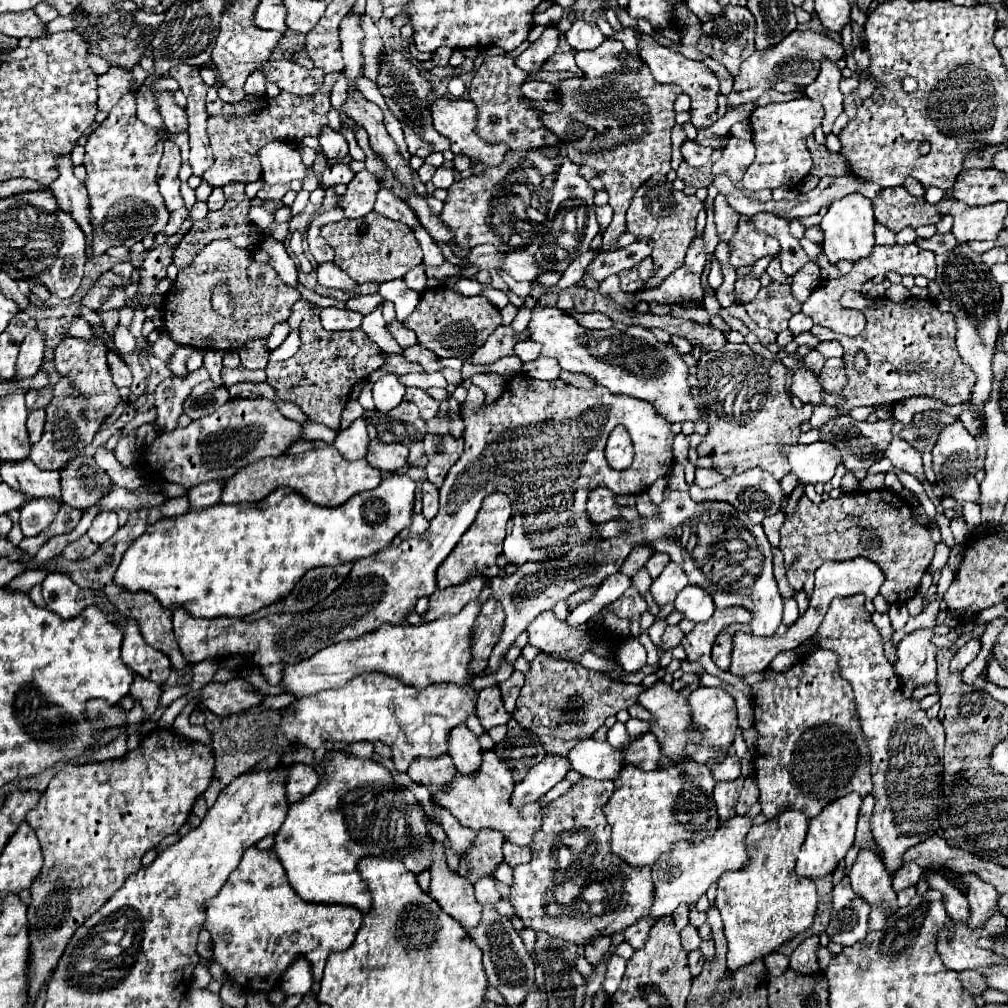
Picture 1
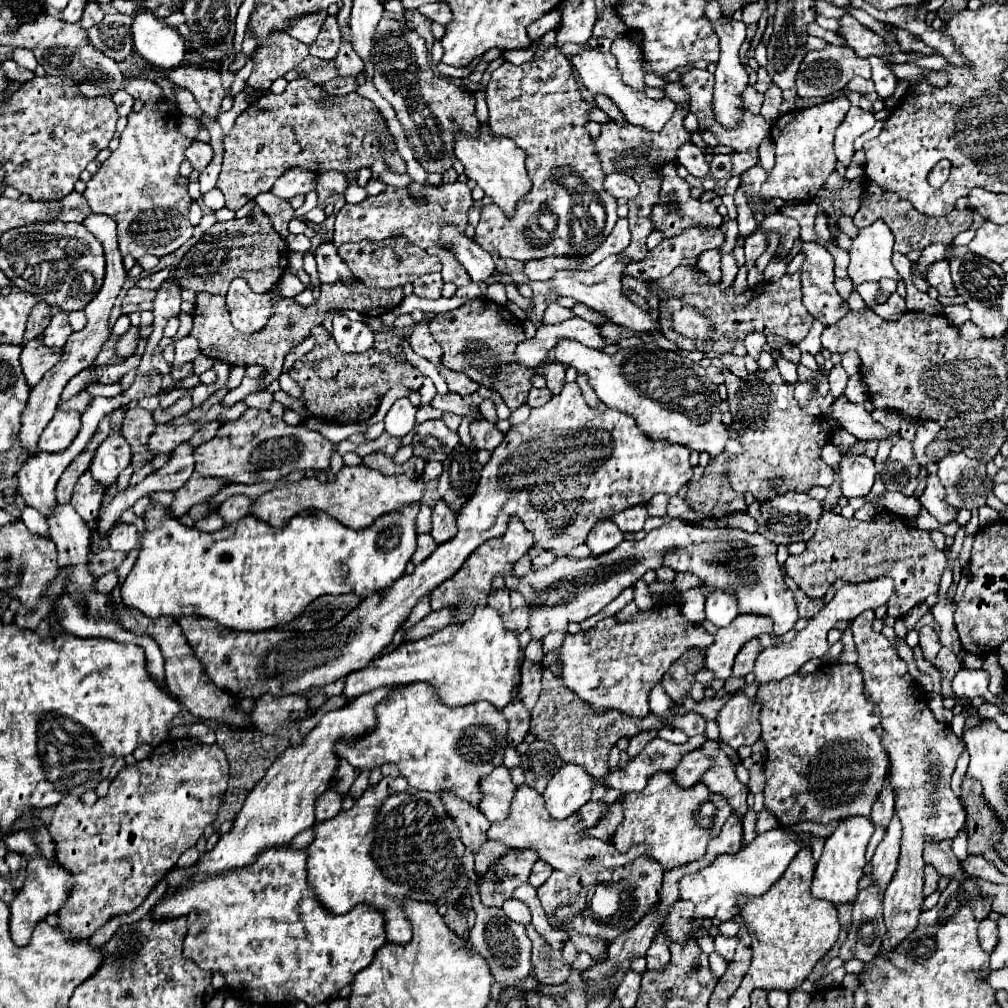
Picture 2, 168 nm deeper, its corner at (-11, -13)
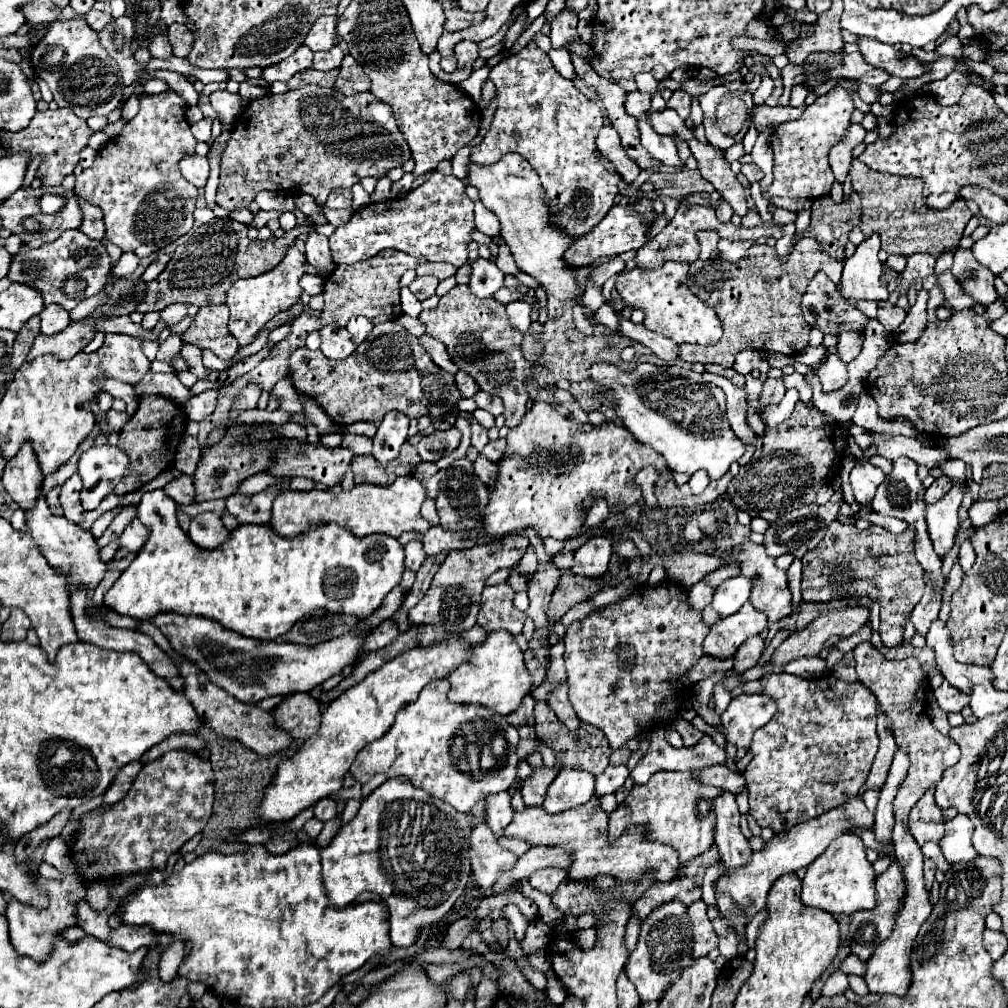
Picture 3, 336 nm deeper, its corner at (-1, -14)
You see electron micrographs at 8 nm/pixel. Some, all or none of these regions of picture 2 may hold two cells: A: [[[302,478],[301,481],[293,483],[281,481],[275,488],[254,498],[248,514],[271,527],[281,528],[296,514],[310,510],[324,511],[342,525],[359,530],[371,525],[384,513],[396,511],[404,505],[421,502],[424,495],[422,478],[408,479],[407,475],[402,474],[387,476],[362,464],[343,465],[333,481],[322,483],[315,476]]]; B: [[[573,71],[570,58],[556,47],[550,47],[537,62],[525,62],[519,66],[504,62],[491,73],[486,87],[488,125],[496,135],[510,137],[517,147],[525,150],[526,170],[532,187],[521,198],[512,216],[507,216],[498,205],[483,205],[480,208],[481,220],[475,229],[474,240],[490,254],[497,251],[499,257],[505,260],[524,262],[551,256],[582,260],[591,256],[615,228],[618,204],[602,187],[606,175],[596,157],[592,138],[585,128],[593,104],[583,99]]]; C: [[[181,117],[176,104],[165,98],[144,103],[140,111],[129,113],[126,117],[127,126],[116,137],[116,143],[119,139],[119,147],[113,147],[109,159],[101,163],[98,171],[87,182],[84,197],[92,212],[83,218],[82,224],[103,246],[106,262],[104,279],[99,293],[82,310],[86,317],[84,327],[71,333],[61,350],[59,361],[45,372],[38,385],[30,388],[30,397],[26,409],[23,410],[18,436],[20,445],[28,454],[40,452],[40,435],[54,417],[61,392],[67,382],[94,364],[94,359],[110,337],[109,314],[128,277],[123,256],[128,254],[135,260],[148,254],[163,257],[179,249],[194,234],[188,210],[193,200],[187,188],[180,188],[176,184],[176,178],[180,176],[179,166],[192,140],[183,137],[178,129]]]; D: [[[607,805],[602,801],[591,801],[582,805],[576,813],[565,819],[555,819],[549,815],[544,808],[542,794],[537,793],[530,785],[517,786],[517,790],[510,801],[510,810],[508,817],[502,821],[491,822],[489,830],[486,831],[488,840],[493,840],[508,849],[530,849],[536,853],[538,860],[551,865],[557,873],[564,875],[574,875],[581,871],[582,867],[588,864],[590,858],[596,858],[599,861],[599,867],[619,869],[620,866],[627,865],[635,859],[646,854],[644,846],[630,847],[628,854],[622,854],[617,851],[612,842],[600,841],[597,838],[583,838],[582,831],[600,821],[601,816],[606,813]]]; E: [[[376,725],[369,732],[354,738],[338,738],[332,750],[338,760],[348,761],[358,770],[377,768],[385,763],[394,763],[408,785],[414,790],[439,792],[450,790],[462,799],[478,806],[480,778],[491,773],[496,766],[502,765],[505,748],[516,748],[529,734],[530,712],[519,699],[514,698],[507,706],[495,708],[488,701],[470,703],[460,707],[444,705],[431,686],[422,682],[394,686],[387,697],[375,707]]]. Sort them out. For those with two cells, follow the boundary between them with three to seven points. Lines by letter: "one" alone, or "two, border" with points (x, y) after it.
A: one
B: one
C: two, border (92, 212), (97, 211), (107, 214), (114, 221), (117, 248), (122, 256)
D: one
E: two, border (498, 709), (507, 723), (505, 739), (508, 745)

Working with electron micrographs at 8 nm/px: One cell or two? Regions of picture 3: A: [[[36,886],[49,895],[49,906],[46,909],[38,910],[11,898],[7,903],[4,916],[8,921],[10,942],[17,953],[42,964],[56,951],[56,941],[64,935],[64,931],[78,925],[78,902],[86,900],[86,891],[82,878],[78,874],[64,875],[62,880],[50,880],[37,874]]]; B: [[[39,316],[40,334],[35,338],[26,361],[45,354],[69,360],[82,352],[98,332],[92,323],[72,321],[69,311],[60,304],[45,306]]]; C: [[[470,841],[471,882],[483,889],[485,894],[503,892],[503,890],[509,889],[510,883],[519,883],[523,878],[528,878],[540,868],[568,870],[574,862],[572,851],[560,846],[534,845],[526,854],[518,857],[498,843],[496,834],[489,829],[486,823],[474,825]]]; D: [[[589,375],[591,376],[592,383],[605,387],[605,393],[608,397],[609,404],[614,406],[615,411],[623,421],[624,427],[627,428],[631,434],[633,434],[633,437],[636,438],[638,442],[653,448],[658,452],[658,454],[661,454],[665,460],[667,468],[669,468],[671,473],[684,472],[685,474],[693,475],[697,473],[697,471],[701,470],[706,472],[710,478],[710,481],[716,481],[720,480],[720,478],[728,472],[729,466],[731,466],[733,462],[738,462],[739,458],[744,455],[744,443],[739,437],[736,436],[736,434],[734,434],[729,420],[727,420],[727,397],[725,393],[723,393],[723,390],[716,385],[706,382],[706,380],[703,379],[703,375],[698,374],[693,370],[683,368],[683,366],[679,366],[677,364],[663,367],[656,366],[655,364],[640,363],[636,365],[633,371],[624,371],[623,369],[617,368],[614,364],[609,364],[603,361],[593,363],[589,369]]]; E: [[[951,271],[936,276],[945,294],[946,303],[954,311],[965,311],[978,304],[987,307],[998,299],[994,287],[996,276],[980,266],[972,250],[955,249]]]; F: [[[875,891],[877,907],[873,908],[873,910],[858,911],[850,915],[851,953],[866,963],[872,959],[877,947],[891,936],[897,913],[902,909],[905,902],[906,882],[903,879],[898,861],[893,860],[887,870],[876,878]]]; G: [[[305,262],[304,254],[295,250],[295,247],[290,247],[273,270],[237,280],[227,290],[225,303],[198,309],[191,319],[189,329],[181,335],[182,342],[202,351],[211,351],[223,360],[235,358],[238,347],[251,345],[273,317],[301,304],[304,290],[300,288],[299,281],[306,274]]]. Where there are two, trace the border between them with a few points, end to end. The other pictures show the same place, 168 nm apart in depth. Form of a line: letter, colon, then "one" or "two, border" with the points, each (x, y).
A: one
B: two, border (72, 321), (55, 333), (40, 333)
C: two, border (518, 857), (515, 865), (495, 882), (490, 892)
D: one
E: two, border (951, 271), (952, 275), (978, 303)
F: one
G: two, border (225, 303), (228, 311), (227, 331), (237, 342), (238, 346)

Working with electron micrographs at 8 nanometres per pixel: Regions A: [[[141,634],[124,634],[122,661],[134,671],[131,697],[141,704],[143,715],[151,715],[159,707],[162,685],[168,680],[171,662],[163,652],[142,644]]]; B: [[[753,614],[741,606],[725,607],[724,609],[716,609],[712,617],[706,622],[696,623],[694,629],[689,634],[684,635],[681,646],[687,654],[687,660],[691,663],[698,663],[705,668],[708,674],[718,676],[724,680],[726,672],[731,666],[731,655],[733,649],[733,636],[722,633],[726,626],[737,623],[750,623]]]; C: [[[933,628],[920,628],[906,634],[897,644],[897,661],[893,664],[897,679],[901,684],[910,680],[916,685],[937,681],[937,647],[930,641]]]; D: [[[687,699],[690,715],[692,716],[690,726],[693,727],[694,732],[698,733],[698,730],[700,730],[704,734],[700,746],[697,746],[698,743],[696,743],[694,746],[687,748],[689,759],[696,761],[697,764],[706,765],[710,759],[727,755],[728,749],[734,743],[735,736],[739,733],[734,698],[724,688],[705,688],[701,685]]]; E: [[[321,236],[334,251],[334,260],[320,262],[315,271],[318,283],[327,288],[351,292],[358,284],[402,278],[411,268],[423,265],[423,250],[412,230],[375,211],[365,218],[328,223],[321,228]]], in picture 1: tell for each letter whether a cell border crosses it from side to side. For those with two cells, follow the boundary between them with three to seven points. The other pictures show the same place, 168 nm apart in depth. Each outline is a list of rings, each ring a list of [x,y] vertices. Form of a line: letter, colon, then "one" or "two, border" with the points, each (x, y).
A: two, border (135, 675), (140, 675), (161, 685)
B: two, border (721, 633), (715, 638), (710, 655), (711, 659), (724, 670)
C: one
D: one
E: two, border (332, 261), (345, 271), (358, 283)

